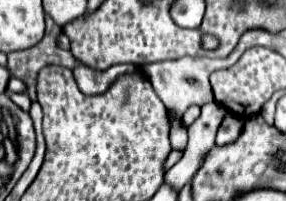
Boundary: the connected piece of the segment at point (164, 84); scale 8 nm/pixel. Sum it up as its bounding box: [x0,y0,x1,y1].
[141,57,217,117]

